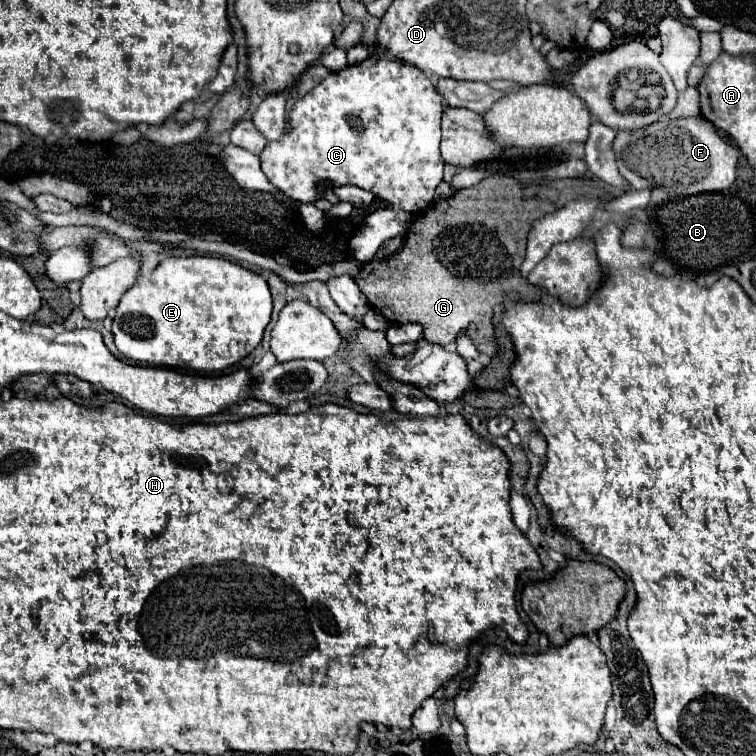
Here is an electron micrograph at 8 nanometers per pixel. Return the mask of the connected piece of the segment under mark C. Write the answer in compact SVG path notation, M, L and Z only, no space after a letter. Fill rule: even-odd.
M370 56L360 64L328 74L314 90L294 104L294 110L290 112L292 130L282 140L268 142L260 154L262 172L276 188L298 202L314 202L320 182L326 182L326 186L352 184L384 198L394 208L416 214L434 202L434 192L442 182L442 112L442 98L422 70L400 60Z

